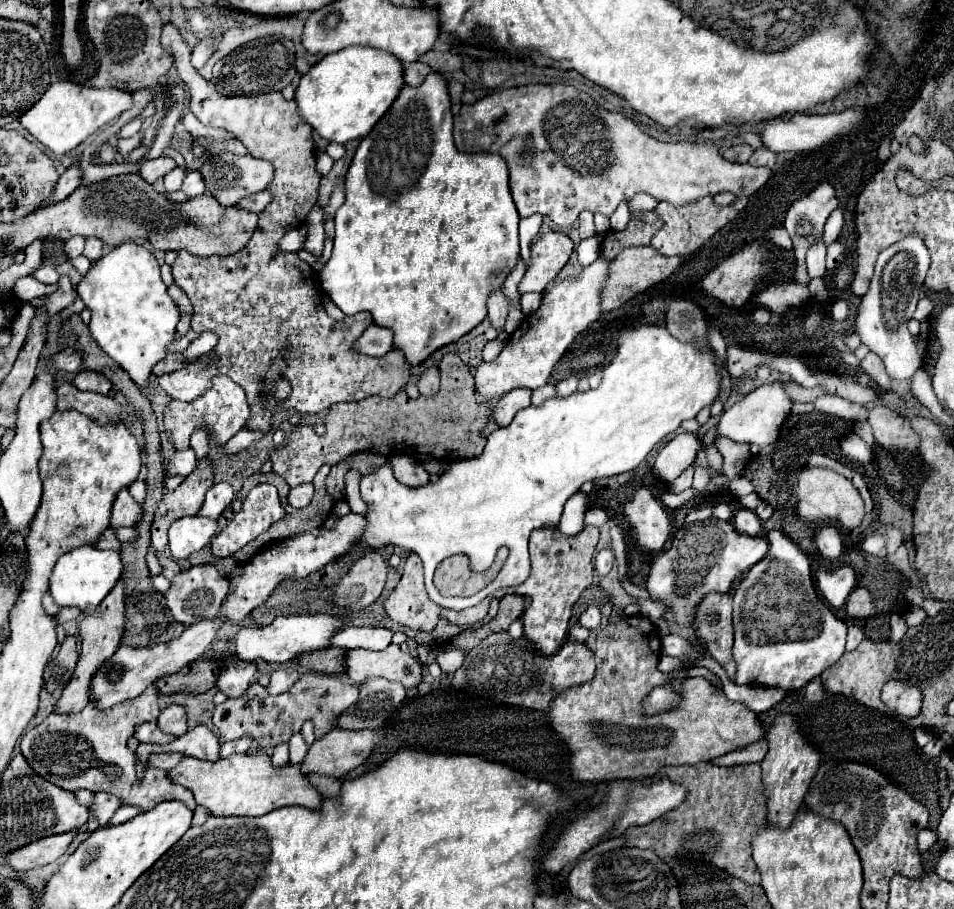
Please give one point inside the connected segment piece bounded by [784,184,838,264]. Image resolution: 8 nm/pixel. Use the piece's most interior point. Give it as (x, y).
(805, 219)

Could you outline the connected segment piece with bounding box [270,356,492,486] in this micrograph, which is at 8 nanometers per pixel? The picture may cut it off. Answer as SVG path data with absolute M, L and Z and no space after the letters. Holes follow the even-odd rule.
M448 356L448 364L440 366L442 384L438 394L434 396L418 396L416 400L408 398L404 390L396 392L392 398L368 396L360 402L338 402L330 408L324 418L326 436L318 436L310 426L298 424L288 442L270 452L270 460L274 464L274 472L286 480L288 486L300 486L304 482L312 482L314 474L324 466L336 466L348 456L356 452L374 452L382 456L432 456L428 454L428 446L438 446L436 434L444 432L446 440L452 442L456 454L462 458L478 456L484 450L486 438L482 430L492 418L490 402L476 402L474 398L474 378L464 370L462 360L454 360ZM458 444L464 444L458 448Z

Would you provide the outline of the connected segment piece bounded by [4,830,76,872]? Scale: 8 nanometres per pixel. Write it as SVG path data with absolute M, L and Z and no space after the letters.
M76 830L68 832L68 834L56 834L56 836L40 838L36 842L30 842L30 844L18 848L18 850L6 852L4 860L10 868L20 870L20 872L46 866L46 864L58 860L68 850L74 836L76 836Z

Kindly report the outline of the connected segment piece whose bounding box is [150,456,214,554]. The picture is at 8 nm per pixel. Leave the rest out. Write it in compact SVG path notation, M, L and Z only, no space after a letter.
M206 456L198 460L196 470L190 476L186 476L176 490L164 494L164 498L160 500L154 512L154 522L150 530L152 532L150 540L156 554L164 552L164 548L168 546L166 532L174 520L182 516L198 514L204 502L204 494L212 484L214 484L214 466L212 466L212 458Z

